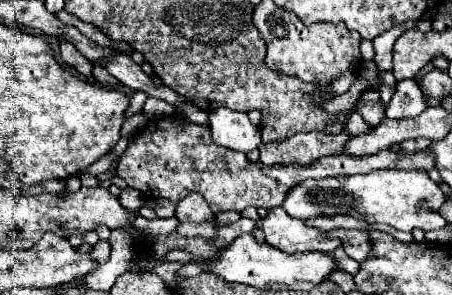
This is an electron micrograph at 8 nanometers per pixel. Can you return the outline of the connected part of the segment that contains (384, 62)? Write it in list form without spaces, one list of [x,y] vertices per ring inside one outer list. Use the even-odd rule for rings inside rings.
[[[413,20],[413,22],[401,24],[399,28],[391,28],[391,30],[383,32],[381,36],[377,36],[373,40],[373,46],[375,46],[375,64],[377,64],[377,68],[380,71],[387,72],[387,70],[392,70],[393,44],[395,44],[395,40],[401,36],[401,32],[417,28],[417,22],[419,20]]]

